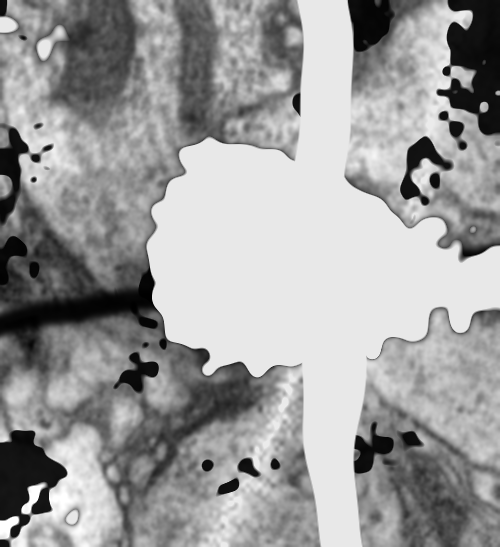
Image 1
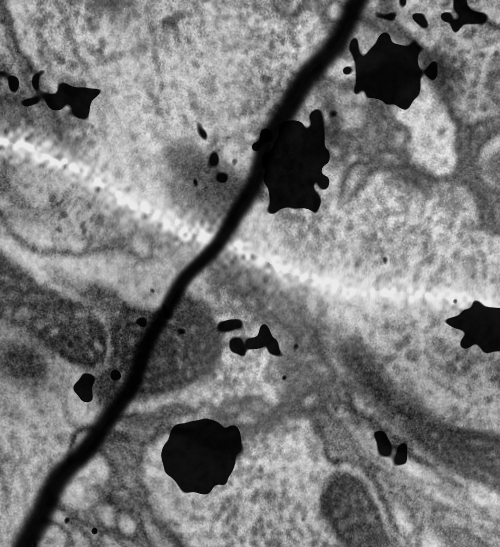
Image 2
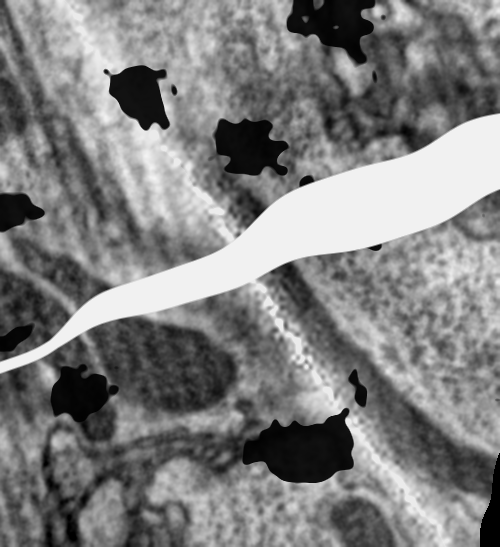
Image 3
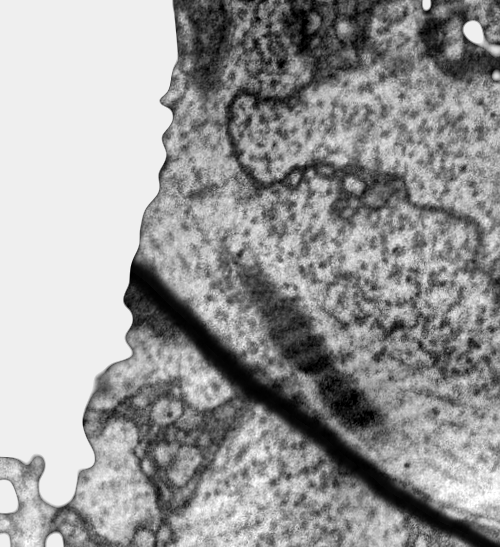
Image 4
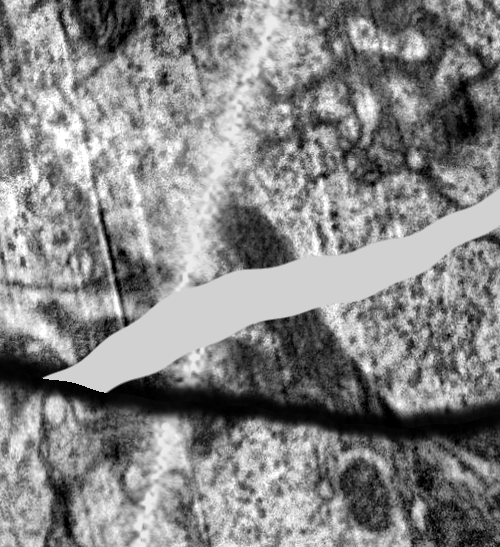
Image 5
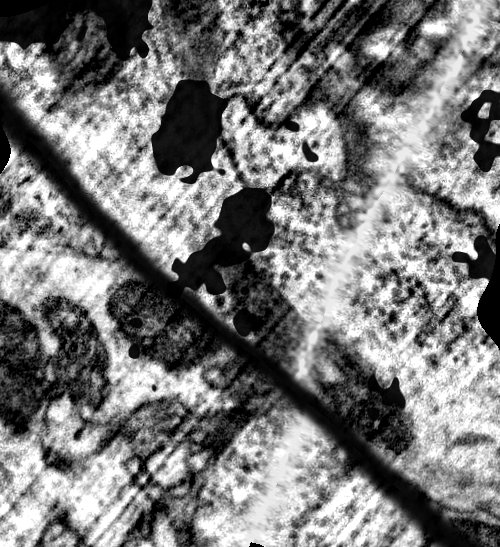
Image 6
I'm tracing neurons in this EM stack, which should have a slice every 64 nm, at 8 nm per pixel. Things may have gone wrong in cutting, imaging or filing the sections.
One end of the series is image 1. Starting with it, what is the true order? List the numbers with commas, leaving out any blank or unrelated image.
1, 4, 6, 5, 3, 2

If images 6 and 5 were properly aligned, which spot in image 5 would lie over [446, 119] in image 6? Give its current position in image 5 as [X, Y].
[448, 118]

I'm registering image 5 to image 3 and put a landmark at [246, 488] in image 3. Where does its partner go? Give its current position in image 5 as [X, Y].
[248, 453]

